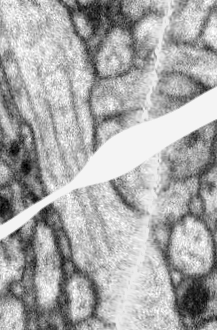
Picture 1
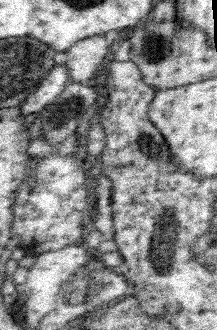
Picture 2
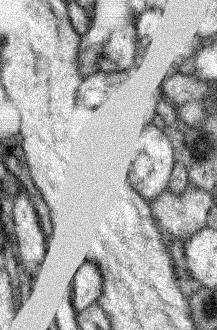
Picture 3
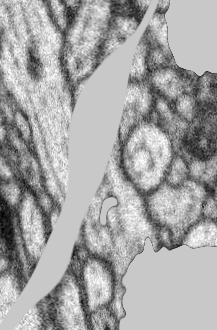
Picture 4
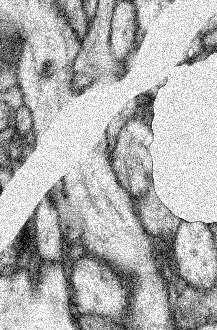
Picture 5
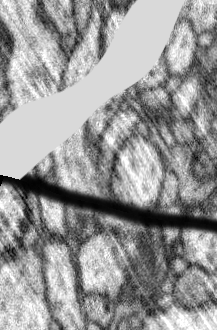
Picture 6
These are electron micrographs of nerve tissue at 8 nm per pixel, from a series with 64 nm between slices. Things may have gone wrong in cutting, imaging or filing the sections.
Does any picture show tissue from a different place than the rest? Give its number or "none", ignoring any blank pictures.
2

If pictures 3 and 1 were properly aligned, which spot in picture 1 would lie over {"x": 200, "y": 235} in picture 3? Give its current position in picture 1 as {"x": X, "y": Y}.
{"x": 181, "y": 223}

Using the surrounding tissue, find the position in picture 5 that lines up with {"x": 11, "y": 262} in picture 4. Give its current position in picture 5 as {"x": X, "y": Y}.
{"x": 23, "y": 270}

